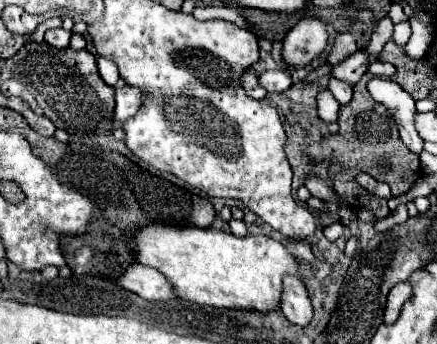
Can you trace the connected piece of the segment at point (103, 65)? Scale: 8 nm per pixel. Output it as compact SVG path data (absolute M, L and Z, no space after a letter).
M99 56L99 58L97 58L97 68L99 68L101 78L103 78L109 86L115 86L115 84L117 84L119 74L117 74L117 66L115 66L115 62L111 62L111 60Z

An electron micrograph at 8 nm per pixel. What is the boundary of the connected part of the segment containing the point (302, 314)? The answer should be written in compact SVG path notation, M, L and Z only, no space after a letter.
M287 278L287 290L283 290L281 310L291 324L307 326L313 318L313 306L307 296L305 286L299 286L295 278Z

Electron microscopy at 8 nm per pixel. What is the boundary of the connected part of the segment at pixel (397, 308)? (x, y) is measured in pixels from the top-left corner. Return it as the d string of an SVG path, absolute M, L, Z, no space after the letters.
M403 280L399 284L395 284L389 292L389 298L387 298L387 308L385 308L385 318L383 322L389 324L389 322L395 322L401 314L401 308L403 304L407 302L407 298L411 298L413 294L413 284L409 280Z

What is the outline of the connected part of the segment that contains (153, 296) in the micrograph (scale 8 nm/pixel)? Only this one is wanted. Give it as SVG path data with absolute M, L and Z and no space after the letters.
M143 264L131 266L131 270L127 270L127 274L123 274L123 278L119 278L117 284L121 284L125 290L135 292L141 298L153 300L153 302L179 298L173 284L163 274L159 274L151 266L143 266Z

